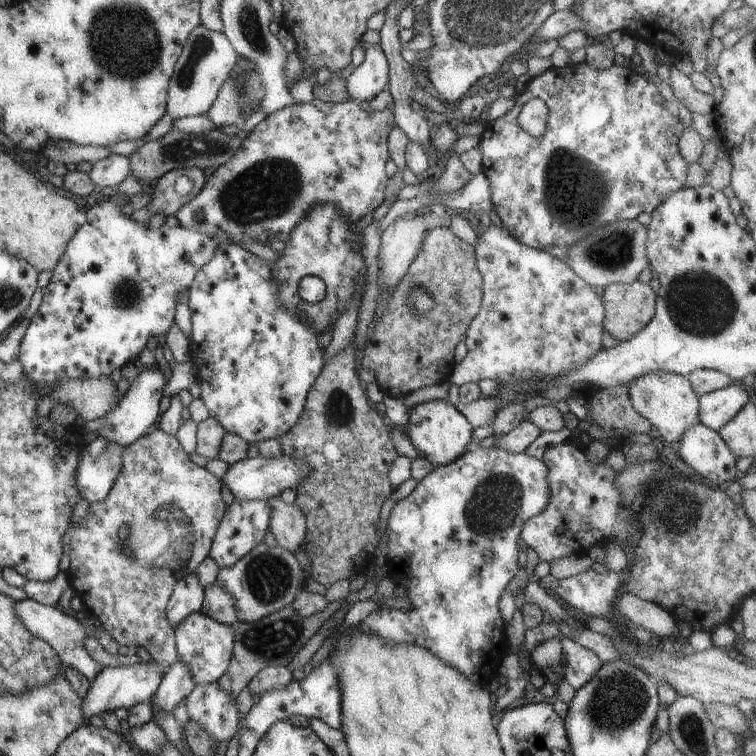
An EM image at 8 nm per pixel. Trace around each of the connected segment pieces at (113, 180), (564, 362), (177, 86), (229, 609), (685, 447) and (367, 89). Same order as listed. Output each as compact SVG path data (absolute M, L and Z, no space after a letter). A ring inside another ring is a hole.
M111 153L105 158L95 161L88 175L99 191L110 192L129 173L130 162L128 156Z
M491 224L487 227L487 230L482 228L481 231L480 235L477 234L477 243L474 245L475 266L482 276L480 309L469 323L464 336L466 355L459 363L454 363L447 382L455 384L455 386L461 386L463 383L468 382L477 383L482 378L491 378L491 380L498 381L499 368L503 368L503 364L507 364L511 368L523 368L521 372L515 372L515 374L533 374L535 378L543 378L543 381L549 381L561 375L564 371L573 371L577 367L581 367L590 356L593 356L601 348L601 334L603 334L604 330L604 304L593 291L594 288L589 286L580 276L577 276L565 262L559 260L555 255L550 255L545 249L532 249L521 244L515 237L510 235L506 228Z
M200 24L195 26L185 39L168 82L167 114L172 119L203 114L215 100L220 86L225 82L238 58L223 33L206 29Z
M217 583L203 588L204 597L200 611L215 622L232 626L239 622L234 607L234 598Z
M704 424L689 425L680 436L679 456L703 480L723 485L735 476L735 460L717 431Z
M371 45L364 50L365 58L346 78L345 88L351 99L371 100L388 84L388 62L383 51Z

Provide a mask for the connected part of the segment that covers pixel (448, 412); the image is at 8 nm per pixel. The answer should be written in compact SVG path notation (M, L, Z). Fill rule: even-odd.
M435 399L413 405L409 410L407 424L407 436L413 448L416 449L418 456L427 459L435 466L449 464L452 460L455 460L455 457L458 457L463 451L467 450L465 446L469 446L467 442L469 442L472 430L474 429L467 422L467 419L451 403L444 399Z

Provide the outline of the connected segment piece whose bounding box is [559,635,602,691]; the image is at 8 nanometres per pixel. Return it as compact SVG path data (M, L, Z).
M562 635L559 637L561 653L566 655L563 677L576 691L595 676L602 662L594 652L575 644L570 638Z

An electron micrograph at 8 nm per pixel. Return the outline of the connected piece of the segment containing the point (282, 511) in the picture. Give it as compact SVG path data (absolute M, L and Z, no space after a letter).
M279 497L267 500L270 504L268 528L282 549L292 552L302 547L306 529L304 514L295 504L287 505Z

